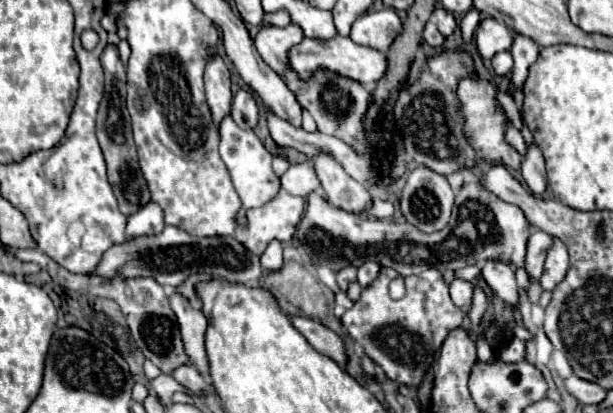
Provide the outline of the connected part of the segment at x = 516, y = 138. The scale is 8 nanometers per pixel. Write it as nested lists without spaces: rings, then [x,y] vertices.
[[[508,124],[505,134],[505,140],[508,144],[513,146],[514,149],[520,150],[520,152],[527,151],[527,145],[523,139],[523,136],[519,130],[517,130],[513,125]]]

